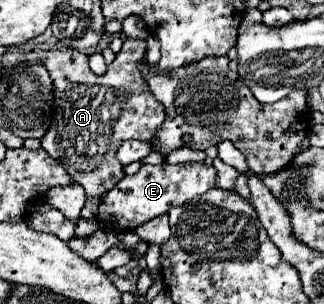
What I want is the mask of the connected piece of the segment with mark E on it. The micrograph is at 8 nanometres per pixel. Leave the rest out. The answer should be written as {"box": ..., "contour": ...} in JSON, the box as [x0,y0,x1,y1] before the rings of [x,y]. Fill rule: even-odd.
{"box":[98,162,216,230],"contour":[[[190,162],[190,164],[160,164],[160,166],[142,166],[138,174],[124,176],[100,202],[98,208],[98,222],[110,224],[114,230],[134,230],[140,224],[166,214],[172,206],[180,206],[186,200],[192,200],[194,196],[200,196],[202,192],[214,188],[214,176],[216,170],[212,166],[204,166],[202,162]]]}

